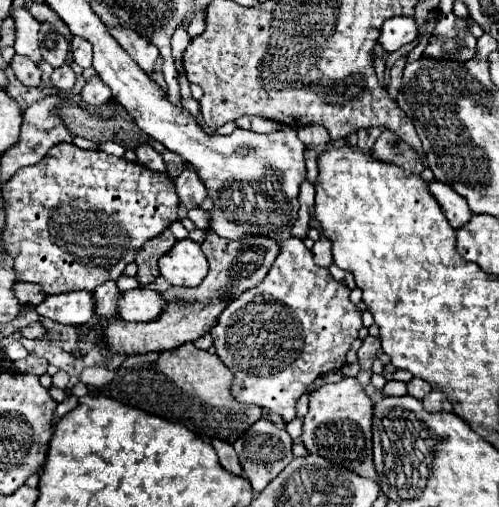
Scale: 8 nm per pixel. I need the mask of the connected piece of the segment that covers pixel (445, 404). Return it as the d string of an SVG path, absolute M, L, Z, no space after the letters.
M431 391L425 399L423 399L423 407L429 413L441 413L441 411L451 411L451 403L445 397L445 393L441 391Z

